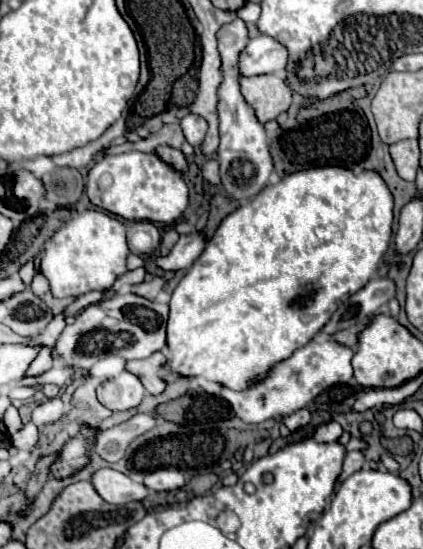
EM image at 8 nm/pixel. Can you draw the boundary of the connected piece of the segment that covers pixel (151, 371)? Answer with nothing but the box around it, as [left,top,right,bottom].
[125,351,165,395]

